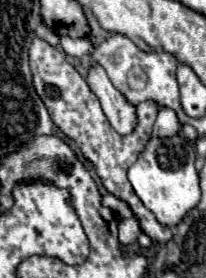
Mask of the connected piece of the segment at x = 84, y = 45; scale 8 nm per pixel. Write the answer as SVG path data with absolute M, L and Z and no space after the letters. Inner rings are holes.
M60 36L60 46L68 56L84 56L92 50L90 38L70 38L70 36Z

